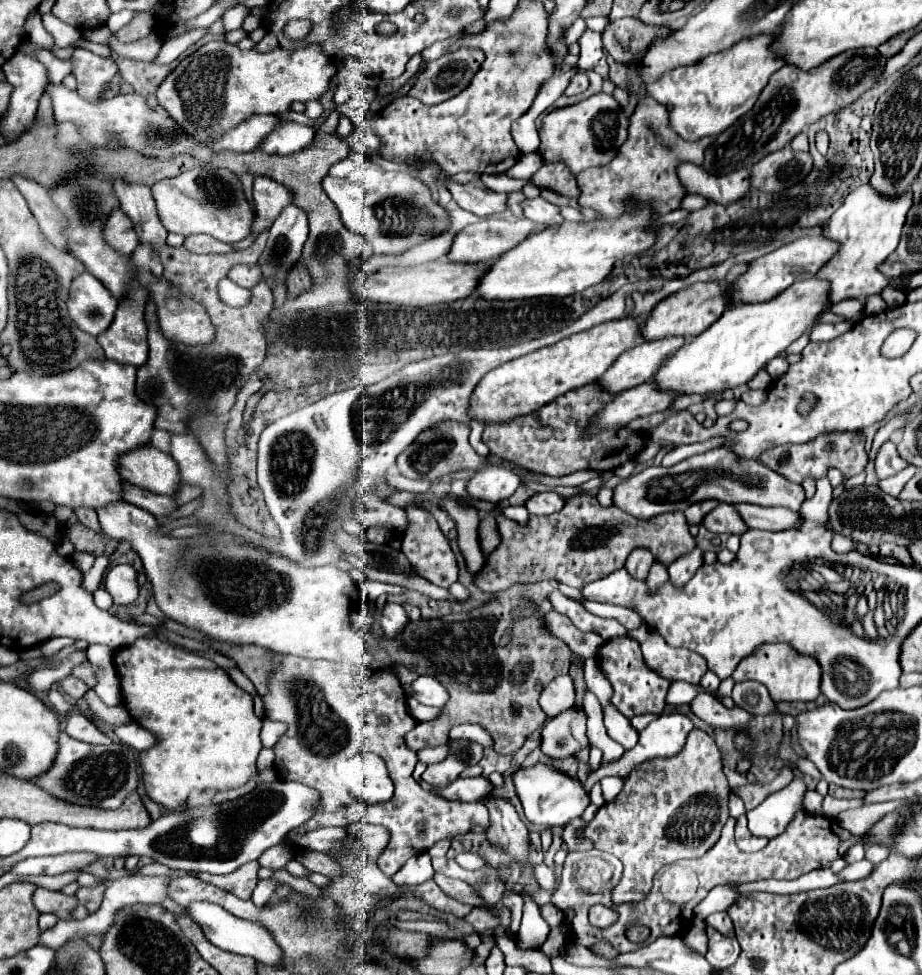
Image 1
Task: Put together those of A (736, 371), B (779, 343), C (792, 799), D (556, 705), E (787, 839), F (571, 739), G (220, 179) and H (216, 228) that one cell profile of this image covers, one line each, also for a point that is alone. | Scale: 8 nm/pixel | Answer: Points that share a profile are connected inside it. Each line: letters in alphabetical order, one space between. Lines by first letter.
A B
C
D
E
F
G H

